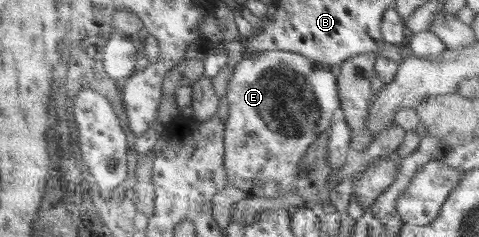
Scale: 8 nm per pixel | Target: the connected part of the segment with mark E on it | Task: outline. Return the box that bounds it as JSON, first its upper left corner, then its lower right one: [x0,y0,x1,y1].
[224,51,340,198]

